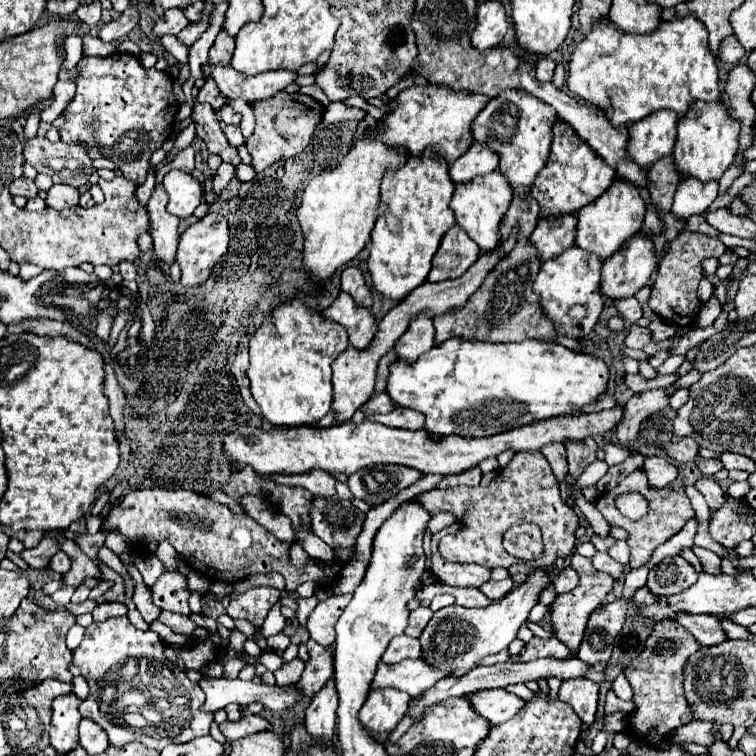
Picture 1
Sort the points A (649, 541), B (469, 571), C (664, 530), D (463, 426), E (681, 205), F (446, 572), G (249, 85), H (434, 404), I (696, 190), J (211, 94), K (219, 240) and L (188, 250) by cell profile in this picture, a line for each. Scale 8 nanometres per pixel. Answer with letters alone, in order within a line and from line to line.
A C
B F
D H
E I
G
J
K L

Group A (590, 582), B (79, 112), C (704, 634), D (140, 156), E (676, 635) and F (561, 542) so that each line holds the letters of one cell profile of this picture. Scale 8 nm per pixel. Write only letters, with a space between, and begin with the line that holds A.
A
B D
C
E
F

